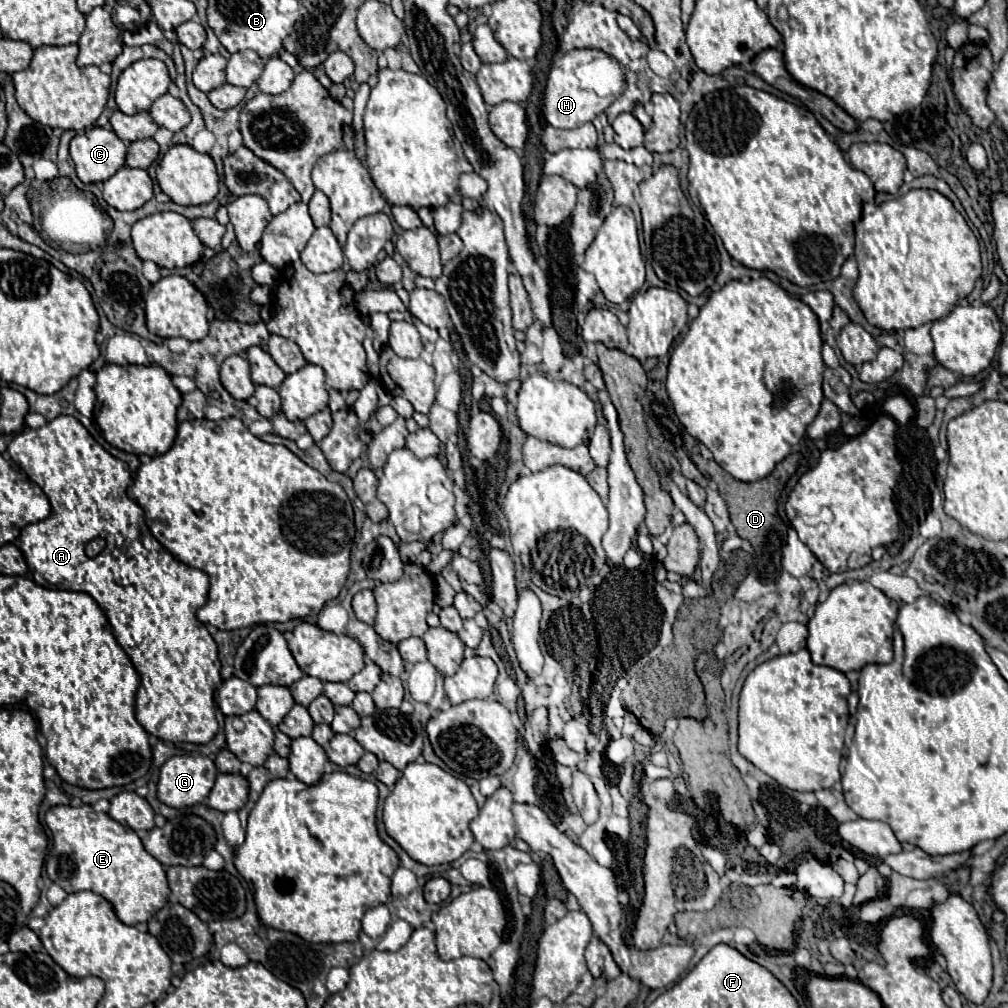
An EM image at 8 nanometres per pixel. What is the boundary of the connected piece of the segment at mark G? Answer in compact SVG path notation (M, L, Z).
M171 757L161 767L161 775L157 781L159 801L175 809L199 805L207 799L215 783L215 775L217 771L209 757Z

